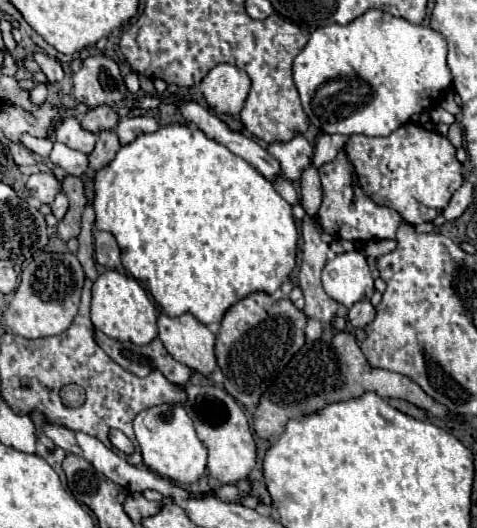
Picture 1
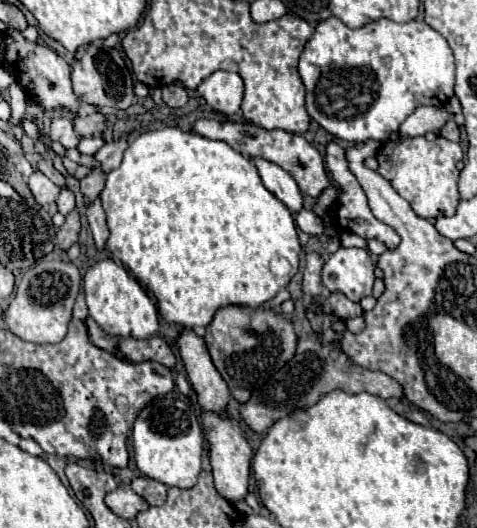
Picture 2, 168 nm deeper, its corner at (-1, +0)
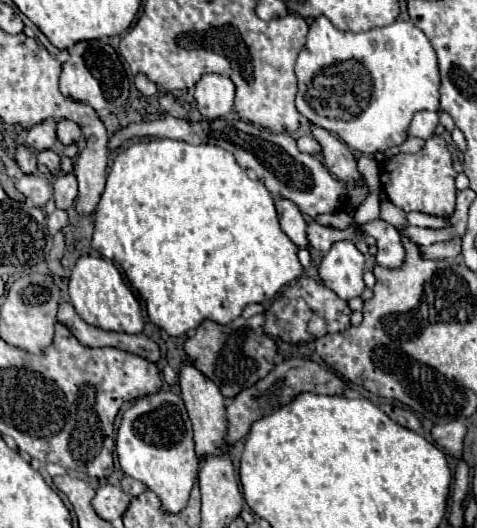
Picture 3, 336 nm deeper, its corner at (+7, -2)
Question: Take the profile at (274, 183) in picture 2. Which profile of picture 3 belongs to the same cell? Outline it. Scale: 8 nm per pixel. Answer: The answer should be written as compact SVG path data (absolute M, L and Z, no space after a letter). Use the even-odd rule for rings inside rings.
M280 199L280 201L276 201L276 211L280 217L280 225L282 225L284 233L290 237L290 241L300 249L308 249L306 221L304 221L302 213L298 211L298 207L288 199Z

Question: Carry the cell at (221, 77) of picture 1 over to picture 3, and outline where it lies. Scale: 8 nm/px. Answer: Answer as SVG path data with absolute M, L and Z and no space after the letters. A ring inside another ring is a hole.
M208 73L196 83L194 99L204 119L214 121L226 117L232 111L234 103L234 83L224 75Z

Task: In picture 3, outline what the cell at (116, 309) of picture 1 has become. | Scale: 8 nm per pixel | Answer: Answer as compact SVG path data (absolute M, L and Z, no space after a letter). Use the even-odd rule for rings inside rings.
M90 255L80 257L70 271L70 299L78 315L90 325L118 333L142 333L144 329L140 303L124 283L120 271L112 261Z

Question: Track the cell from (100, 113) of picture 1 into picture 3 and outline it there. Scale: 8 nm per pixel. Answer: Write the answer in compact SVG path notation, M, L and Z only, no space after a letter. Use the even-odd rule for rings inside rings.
M64 119L64 121L58 121L58 125L56 125L56 137L62 145L72 145L82 139L82 131L74 121Z

